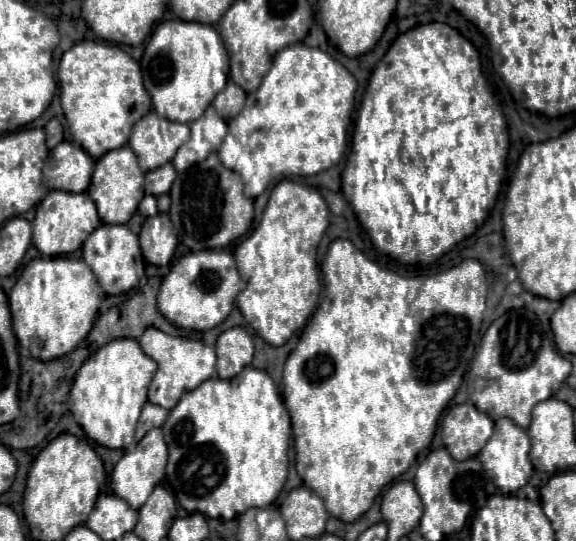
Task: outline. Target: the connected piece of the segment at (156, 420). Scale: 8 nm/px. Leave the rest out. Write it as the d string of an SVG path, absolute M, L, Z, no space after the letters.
M145 404L143 406L143 412L141 412L141 418L139 418L139 424L137 424L137 432L135 432L135 442L139 442L145 432L149 432L151 428L159 428L163 426L163 422L167 420L169 412L161 406L155 406L155 404Z

